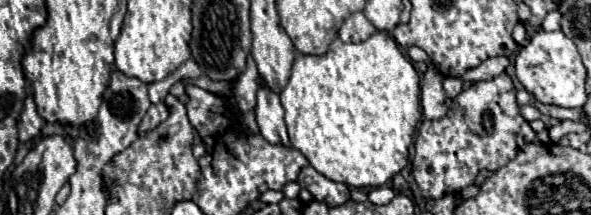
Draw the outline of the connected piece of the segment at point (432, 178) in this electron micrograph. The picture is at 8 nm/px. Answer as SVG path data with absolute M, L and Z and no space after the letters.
M506 72L500 76L474 82L468 90L462 90L448 110L448 114L440 120L422 120L416 136L416 156L412 160L412 174L424 198L442 198L446 194L458 194L462 188L474 184L480 170L500 170L518 154L516 134L520 132L524 118L518 112L516 104L516 90Z

